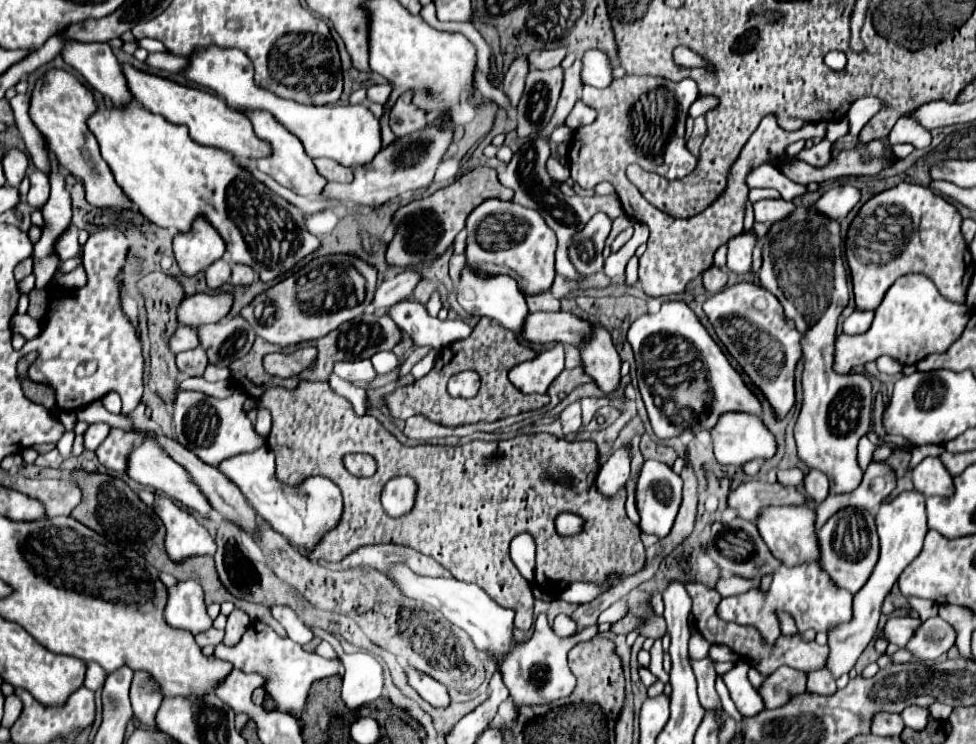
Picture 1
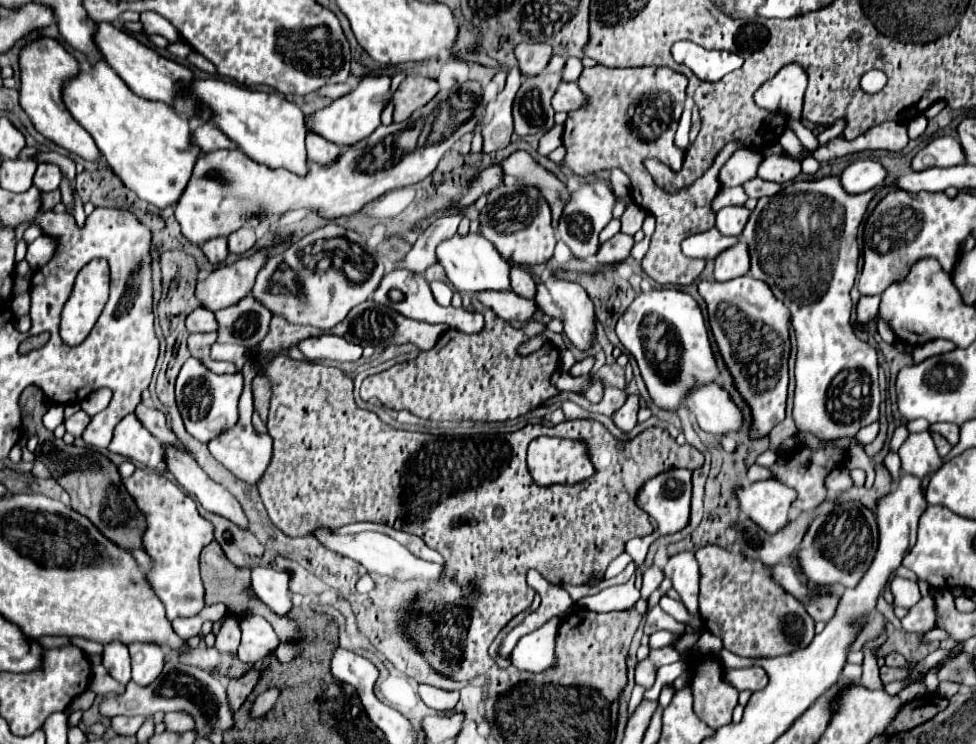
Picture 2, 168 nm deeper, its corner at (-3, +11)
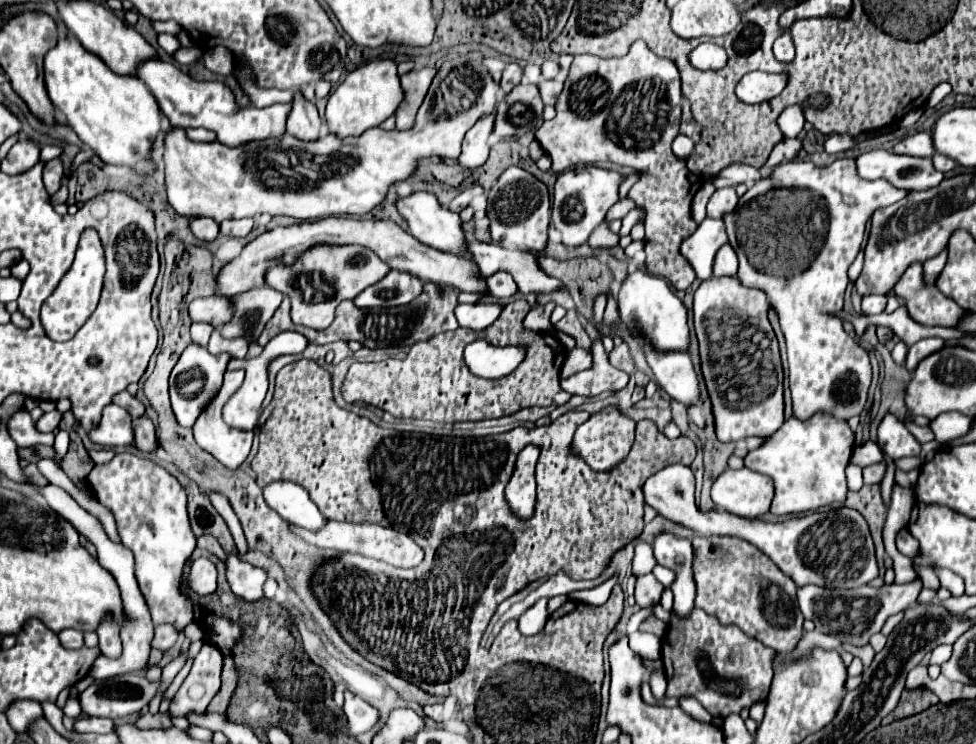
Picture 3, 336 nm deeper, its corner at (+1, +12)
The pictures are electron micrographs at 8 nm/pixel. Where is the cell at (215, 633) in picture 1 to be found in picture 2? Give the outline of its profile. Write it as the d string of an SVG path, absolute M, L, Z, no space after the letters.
M194 616L194 618L178 618L178 620L172 622L172 628L174 628L174 632L176 632L182 640L188 640L188 638L200 634L202 622L204 622L204 620L202 620L200 616Z

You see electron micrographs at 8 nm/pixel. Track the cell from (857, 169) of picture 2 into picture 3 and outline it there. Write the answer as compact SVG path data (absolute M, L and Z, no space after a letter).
M884 149L862 153L856 159L856 171L862 179L872 181L886 177L892 185L910 191L932 189L944 179L944 175L932 167L932 159L896 155Z

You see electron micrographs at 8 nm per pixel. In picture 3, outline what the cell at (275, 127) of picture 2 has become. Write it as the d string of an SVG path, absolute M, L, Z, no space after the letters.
M146 61L138 67L138 77L148 85L160 109L174 127L204 127L218 135L218 141L228 147L246 145L250 141L282 139L286 135L286 117L292 103L278 103L270 107L240 107L232 89L222 81L196 81L166 61Z

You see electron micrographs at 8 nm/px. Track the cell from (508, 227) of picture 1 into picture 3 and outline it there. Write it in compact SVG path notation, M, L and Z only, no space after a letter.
M508 167L488 193L488 219L488 229L494 243L516 245L530 251L544 251L550 225L550 201L546 185L520 167Z

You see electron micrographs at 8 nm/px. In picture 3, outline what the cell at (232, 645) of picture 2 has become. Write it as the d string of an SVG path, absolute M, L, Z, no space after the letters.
M204 643L202 651L194 659L190 675L174 695L168 715L186 717L188 713L204 713L220 689L222 665L222 651L212 643Z

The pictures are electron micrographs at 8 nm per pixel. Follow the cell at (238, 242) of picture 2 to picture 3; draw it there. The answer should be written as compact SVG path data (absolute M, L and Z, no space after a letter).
M230 219L230 221L222 221L220 223L220 235L226 237L246 237L252 231L252 219Z

